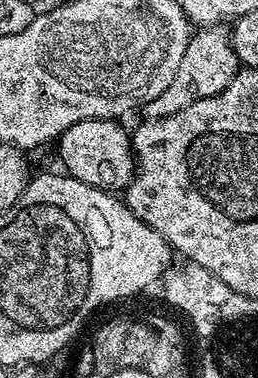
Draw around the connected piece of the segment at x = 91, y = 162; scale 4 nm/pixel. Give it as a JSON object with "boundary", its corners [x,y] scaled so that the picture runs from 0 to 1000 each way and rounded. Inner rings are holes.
{"boundary":[[[341,315],[275,331],[229,370],[229,431],[283,474],[426,511],[500,492],[523,450],[516,373],[496,344],[465,336],[453,315]]]}

